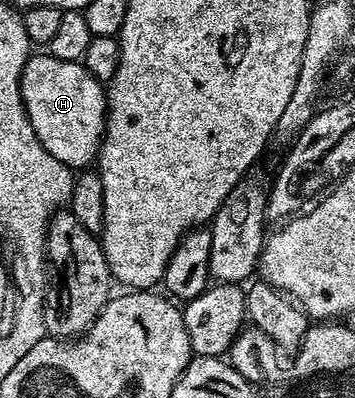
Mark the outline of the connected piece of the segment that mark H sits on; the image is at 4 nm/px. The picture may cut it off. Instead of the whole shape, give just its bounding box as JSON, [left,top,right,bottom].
[20,52,106,168]

